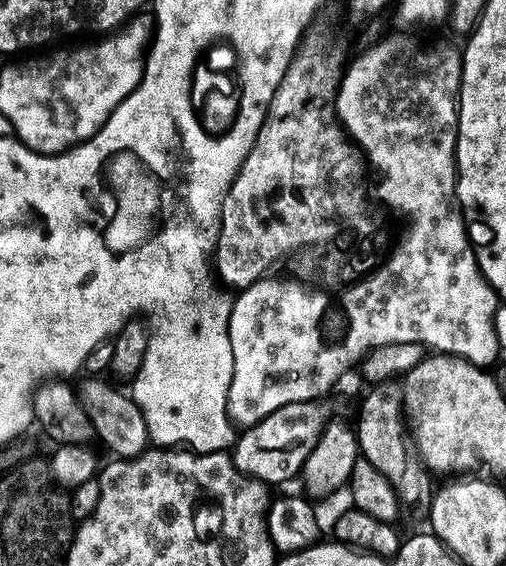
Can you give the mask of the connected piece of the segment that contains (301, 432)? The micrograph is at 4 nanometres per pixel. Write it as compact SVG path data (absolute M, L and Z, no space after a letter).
M321 401L294 402L274 410L257 425L246 428L233 445L231 456L234 465L243 475L253 476L274 487L295 478L302 472L309 453L323 435L330 417Z

